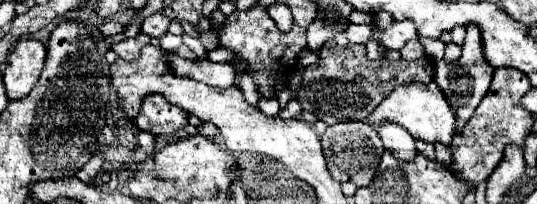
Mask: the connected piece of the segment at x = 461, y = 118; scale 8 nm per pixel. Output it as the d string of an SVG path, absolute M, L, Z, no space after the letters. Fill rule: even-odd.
M471 25L471 27L467 27L467 37L465 37L461 59L455 63L445 63L445 61L435 63L435 83L441 87L443 95L449 99L449 105L453 107L453 113L457 115L455 135L463 131L467 119L473 115L473 111L477 109L477 105L481 103L481 99L489 91L491 79L493 79L493 67L489 67L489 63L483 57L483 45L481 45L479 29L475 25Z

